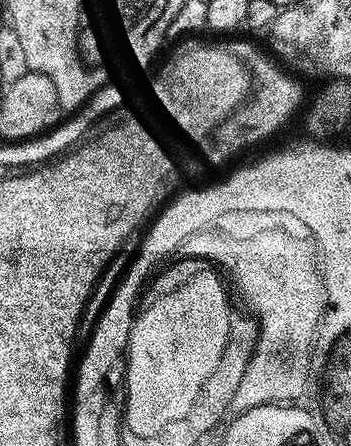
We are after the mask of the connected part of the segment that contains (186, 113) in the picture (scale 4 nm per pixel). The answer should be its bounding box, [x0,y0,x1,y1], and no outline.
[148,42,252,138]

